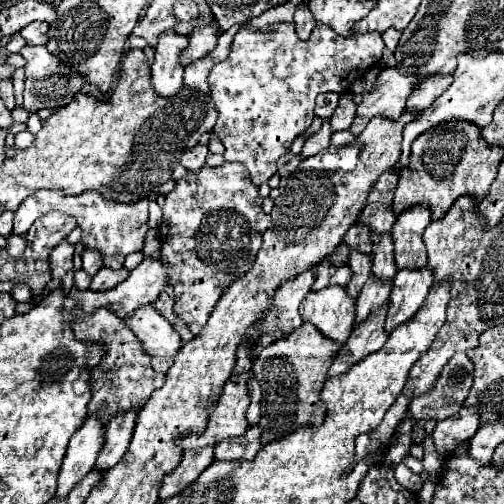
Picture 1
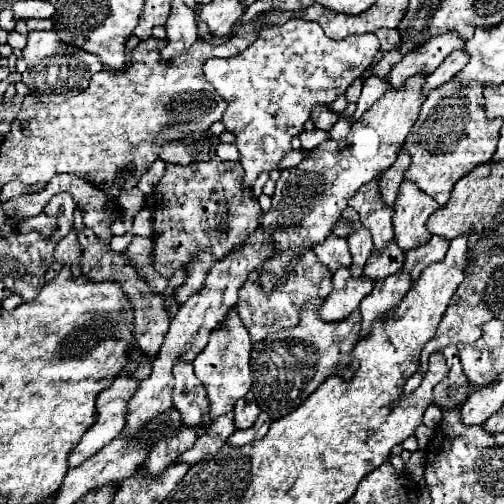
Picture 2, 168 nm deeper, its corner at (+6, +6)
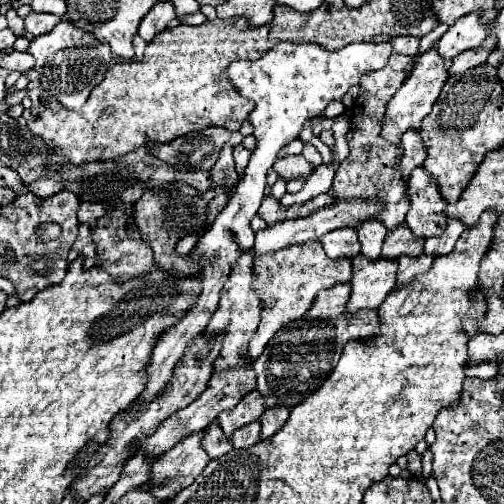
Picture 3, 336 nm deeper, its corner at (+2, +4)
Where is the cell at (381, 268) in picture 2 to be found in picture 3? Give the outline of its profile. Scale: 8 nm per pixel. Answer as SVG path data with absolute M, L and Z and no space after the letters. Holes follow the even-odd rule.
M405 224L397 226L397 230L387 234L387 238L383 242L381 258L397 260L401 254L409 254L413 258L417 254L423 254L423 238L413 236L413 232L409 232L409 228Z

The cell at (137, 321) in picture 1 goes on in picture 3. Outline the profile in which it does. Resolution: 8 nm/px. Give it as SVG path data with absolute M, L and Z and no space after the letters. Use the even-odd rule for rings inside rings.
M211 422L205 430L203 430L203 438L201 438L201 446L205 448L205 452L211 456L211 458L219 458L223 454L227 454L233 446L231 446L231 440L225 438L221 426L217 422Z

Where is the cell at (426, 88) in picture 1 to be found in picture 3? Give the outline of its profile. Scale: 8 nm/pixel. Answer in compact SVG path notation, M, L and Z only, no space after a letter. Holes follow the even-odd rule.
M487 36L487 38L481 42L479 48L461 52L457 58L453 58L453 64L451 64L451 68L449 68L449 76L453 76L453 74L463 74L465 70L471 70L471 68L475 68L475 66L485 64L485 60L487 60L489 52L493 50L493 46L495 46L495 38L489 38L489 36Z

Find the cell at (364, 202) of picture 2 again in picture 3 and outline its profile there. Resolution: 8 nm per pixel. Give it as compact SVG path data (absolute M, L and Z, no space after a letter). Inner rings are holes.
M391 54L385 68L377 72L369 72L361 76L361 90L359 96L351 108L351 130L353 138L349 140L349 156L341 162L337 168L337 174L333 178L333 190L337 200L347 198L377 198L381 200L381 210L373 216L381 224L387 226L387 230L395 230L397 224L401 226L405 220L405 214L409 210L407 202L407 184L399 172L399 158L401 158L401 146L393 146L387 140L379 136L381 132L381 120L385 114L387 102L393 98L397 88L405 80L405 68L411 64L411 56Z

